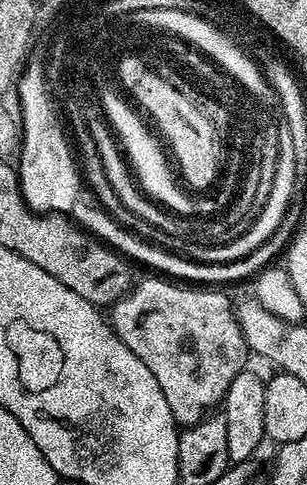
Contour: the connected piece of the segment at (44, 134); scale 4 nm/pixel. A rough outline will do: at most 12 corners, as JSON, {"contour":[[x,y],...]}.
{"contour":[[25,63],[20,185],[37,213],[69,216],[120,254],[146,242],[98,209],[50,107]]}

